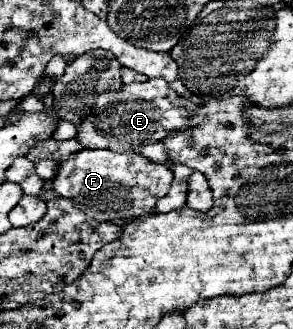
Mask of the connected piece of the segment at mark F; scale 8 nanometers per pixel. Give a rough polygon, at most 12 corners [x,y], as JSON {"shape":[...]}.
{"shape":[[81,150],[53,190],[97,222],[155,214],[171,168]]}

